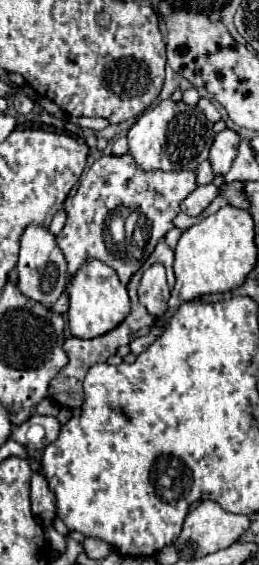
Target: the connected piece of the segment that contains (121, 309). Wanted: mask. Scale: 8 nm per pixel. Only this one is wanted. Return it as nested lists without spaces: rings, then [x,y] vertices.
[[[87,260],[73,276],[67,278],[67,294],[69,294],[69,308],[67,308],[67,326],[73,336],[77,338],[97,338],[119,326],[125,316],[129,314],[129,296],[125,284],[119,282],[113,268],[99,260]]]

